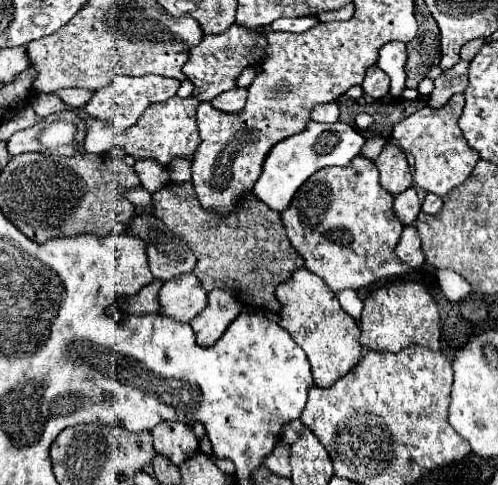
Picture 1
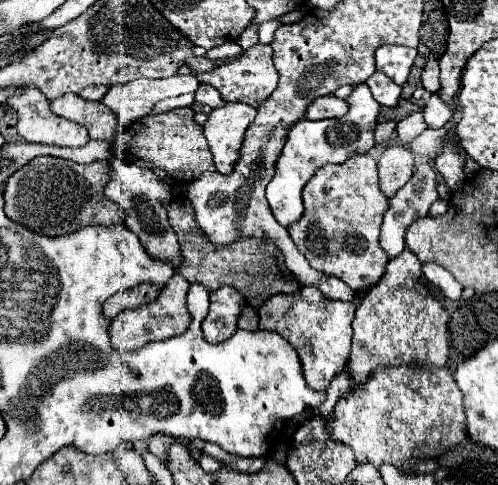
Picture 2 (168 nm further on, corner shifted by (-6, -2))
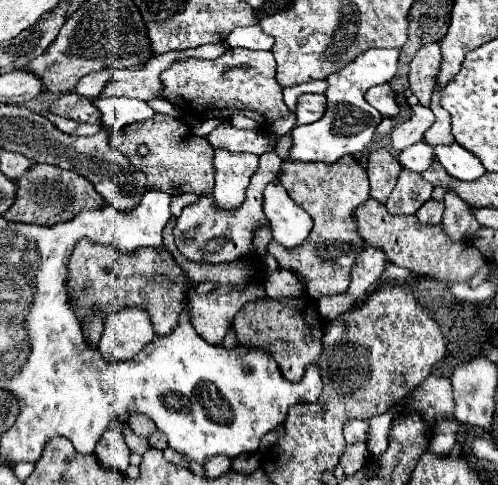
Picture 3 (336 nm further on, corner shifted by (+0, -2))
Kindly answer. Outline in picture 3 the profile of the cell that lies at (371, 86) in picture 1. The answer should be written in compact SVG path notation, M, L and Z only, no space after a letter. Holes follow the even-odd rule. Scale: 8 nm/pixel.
M379 84L379 86L373 86L367 90L365 94L365 100L381 112L381 116L387 116L387 118L397 118L399 116L399 106L395 102L395 92L391 90L389 84Z

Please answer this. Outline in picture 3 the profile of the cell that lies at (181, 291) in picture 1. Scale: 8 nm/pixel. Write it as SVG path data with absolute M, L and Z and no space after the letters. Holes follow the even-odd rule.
M123 308L107 316L97 350L107 362L131 360L151 340L153 330L147 312L139 308Z

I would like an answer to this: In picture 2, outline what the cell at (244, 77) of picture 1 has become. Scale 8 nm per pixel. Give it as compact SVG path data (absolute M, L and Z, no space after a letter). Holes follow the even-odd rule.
M257 44L251 50L245 50L245 56L241 60L217 66L211 72L193 72L193 74L197 76L199 82L205 82L205 84L211 84L213 88L217 88L221 92L223 100L243 102L249 106L257 106L263 98L267 98L275 90L277 78L279 78L277 70L273 66L273 60L271 60L271 48L263 46L263 44Z

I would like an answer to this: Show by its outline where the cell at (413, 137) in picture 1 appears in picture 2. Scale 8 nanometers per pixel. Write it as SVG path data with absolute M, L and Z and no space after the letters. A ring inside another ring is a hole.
M415 112L407 118L403 118L401 122L397 122L397 138L403 144L411 144L423 130L427 130L427 124L425 124L421 112Z

